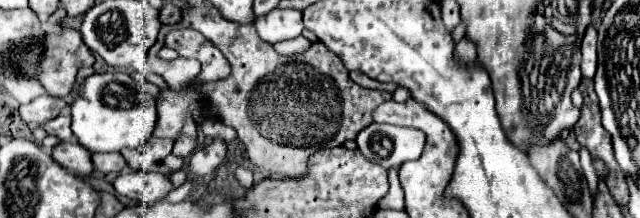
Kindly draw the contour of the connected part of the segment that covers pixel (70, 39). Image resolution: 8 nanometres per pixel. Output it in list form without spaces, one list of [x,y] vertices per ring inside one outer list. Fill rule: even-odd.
[[[62,26],[58,34],[46,34],[42,38],[42,60],[38,64],[38,82],[46,94],[64,98],[72,92],[78,68],[82,64],[94,64],[94,56],[88,58],[88,48],[82,42],[78,30]]]

